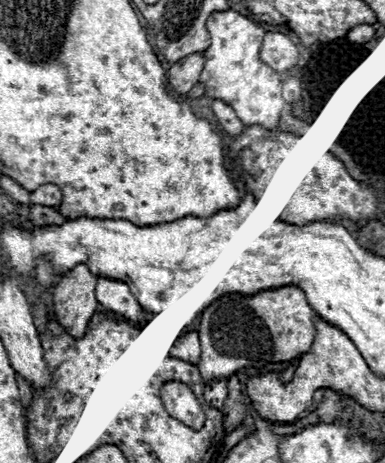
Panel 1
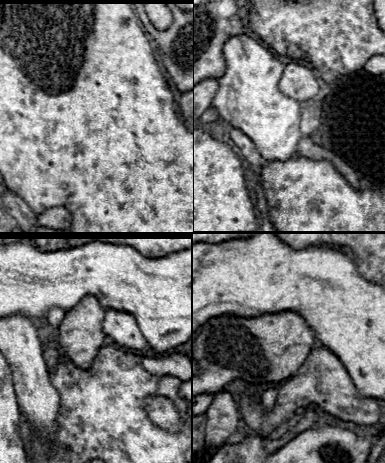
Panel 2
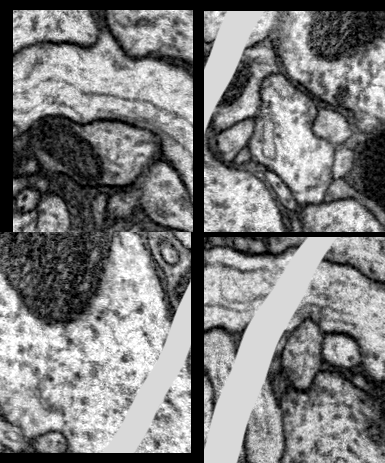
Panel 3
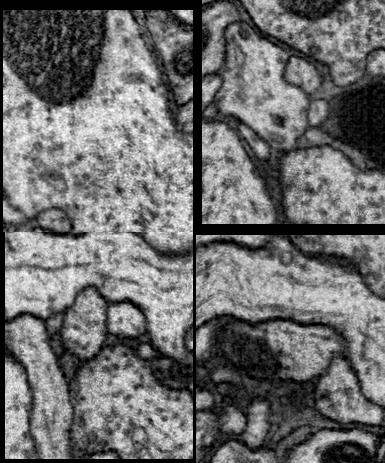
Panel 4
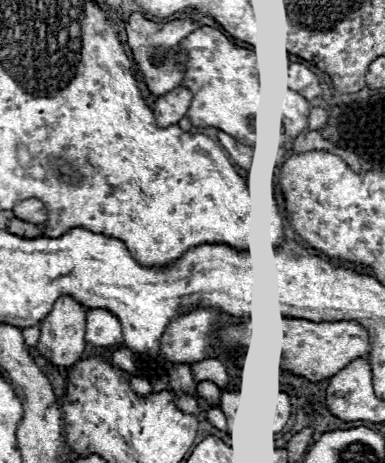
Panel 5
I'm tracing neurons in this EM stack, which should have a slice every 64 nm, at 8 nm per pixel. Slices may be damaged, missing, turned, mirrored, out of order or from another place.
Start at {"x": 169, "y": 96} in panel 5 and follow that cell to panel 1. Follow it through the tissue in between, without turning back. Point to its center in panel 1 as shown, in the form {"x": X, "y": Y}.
{"x": 187, "y": 72}

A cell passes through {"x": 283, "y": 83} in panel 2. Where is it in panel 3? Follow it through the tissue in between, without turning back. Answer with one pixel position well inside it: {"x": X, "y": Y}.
{"x": 331, "y": 126}

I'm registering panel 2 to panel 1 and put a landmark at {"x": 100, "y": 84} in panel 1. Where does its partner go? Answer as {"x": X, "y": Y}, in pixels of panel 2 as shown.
{"x": 111, "y": 106}

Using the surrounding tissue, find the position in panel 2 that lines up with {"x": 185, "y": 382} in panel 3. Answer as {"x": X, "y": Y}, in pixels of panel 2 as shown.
{"x": 161, "y": 137}

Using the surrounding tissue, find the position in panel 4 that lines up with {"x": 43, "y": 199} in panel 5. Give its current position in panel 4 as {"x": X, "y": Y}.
{"x": 64, "y": 208}

